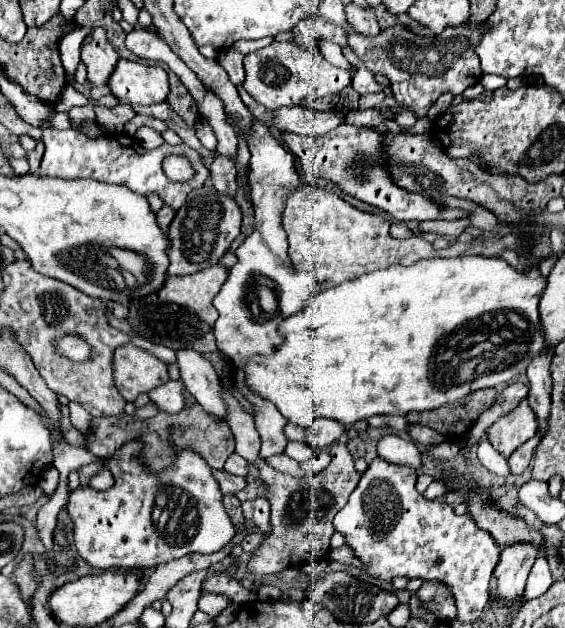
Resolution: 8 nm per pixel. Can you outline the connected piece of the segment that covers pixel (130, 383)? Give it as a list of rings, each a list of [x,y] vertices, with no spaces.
[[[124,344],[114,352],[114,380],[120,394],[132,402],[138,394],[150,392],[170,378],[164,362],[146,350]]]

